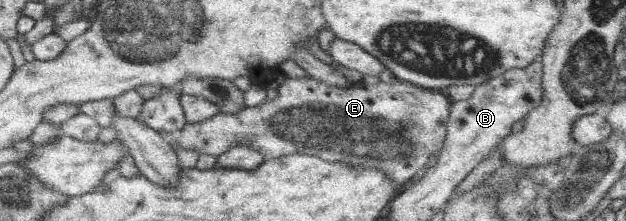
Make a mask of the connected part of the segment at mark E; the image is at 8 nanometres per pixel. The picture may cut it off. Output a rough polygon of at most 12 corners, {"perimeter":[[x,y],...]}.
{"perimeter":[[396,78],[278,97],[181,129],[381,169],[402,188],[443,148],[452,100]]}

